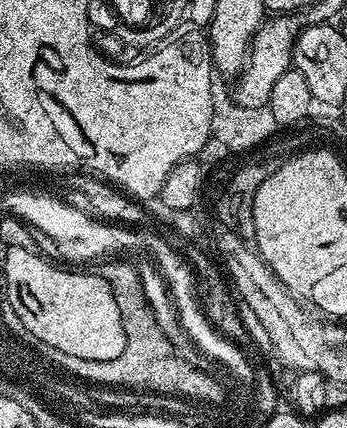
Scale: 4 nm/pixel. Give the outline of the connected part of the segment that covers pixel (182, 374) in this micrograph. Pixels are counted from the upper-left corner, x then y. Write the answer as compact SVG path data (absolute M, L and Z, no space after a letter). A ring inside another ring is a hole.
M115 263L102 268L102 276L114 284L114 296L118 296L118 308L122 308L122 320L126 320L125 349L119 358L109 363L79 362L78 359L68 358L61 361L61 366L79 374L80 378L91 377L95 380L155 388L161 396L179 397L186 402L206 400L202 402L211 406L223 400L222 384L199 368L193 359L184 356L175 341L168 339L164 330L160 330L157 315L142 285L141 274L131 270L128 265Z

